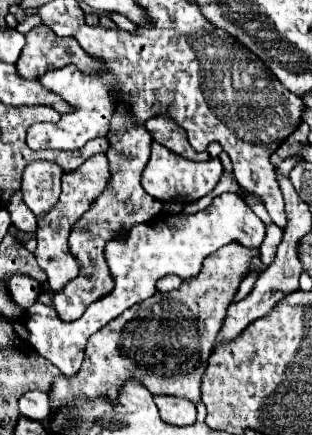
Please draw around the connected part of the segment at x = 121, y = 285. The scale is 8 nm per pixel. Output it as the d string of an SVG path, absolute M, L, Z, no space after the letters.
M232 192L220 194L212 200L212 204L206 210L200 210L192 216L172 216L162 214L160 222L150 224L136 224L130 230L130 238L126 240L110 240L104 248L104 258L110 268L114 290L106 294L104 298L98 298L92 302L84 316L78 320L66 322L62 320L52 304L36 302L26 312L26 326L30 330L30 344L34 350L50 360L62 374L72 376L80 370L84 360L84 348L92 334L96 334L102 326L106 326L110 320L120 316L130 306L144 302L156 292L156 282L162 276L176 274L182 280L196 278L202 262L206 256L216 252L228 242L240 242L248 248L260 246L266 234L264 222L250 210L250 206L244 202L242 196L236 196Z

